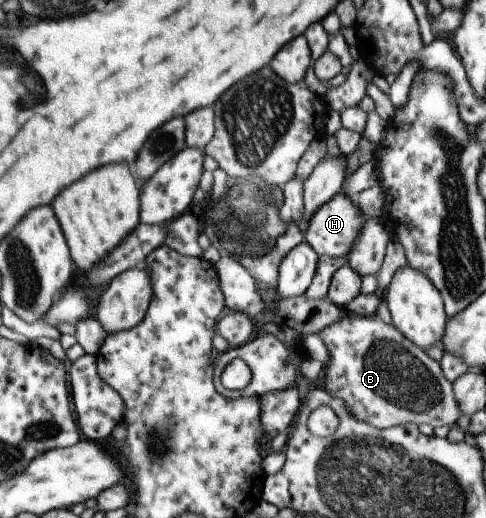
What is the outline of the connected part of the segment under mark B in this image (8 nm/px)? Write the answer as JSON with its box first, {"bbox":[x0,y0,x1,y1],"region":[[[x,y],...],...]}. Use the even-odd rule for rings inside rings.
{"bbox":[317,312,461,431],"region":[[[345,312],[341,315],[336,323],[330,323],[317,335],[328,350],[328,362],[324,367],[324,389],[330,397],[344,403],[348,415],[378,431],[410,423],[414,426],[426,424],[432,428],[444,425],[451,428],[457,423],[461,415],[460,409],[454,399],[452,385],[442,375],[438,362],[430,359],[422,349],[410,343],[392,325],[384,323],[377,316],[354,316]]]}

